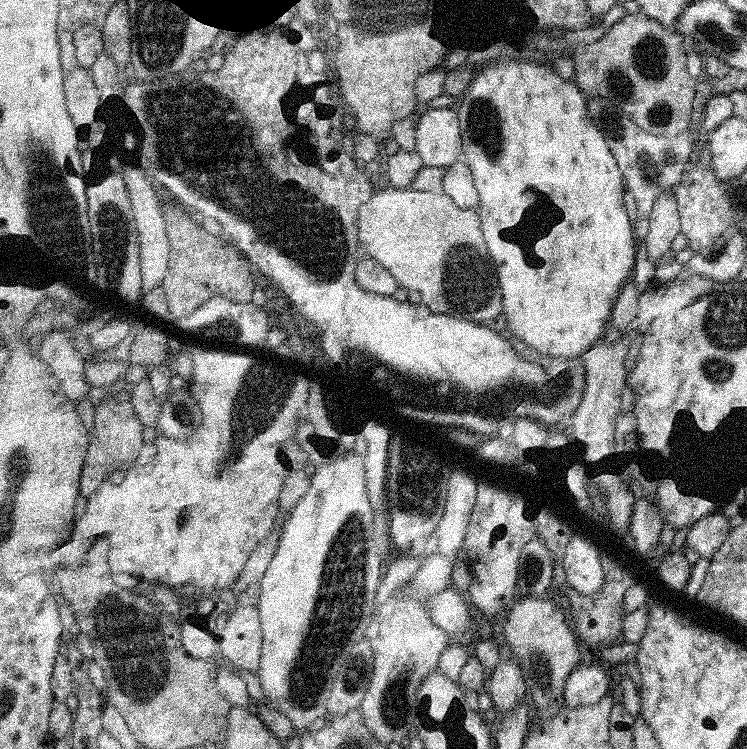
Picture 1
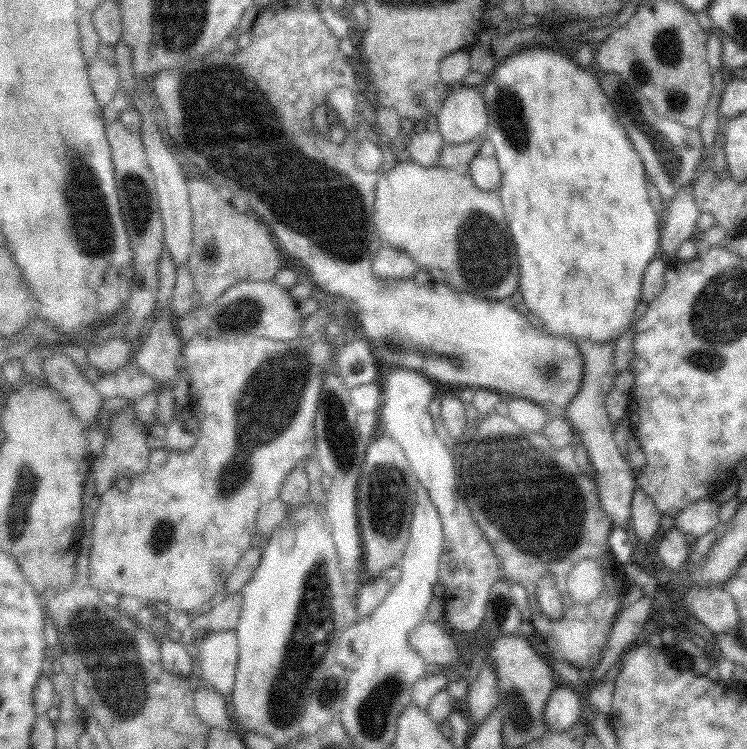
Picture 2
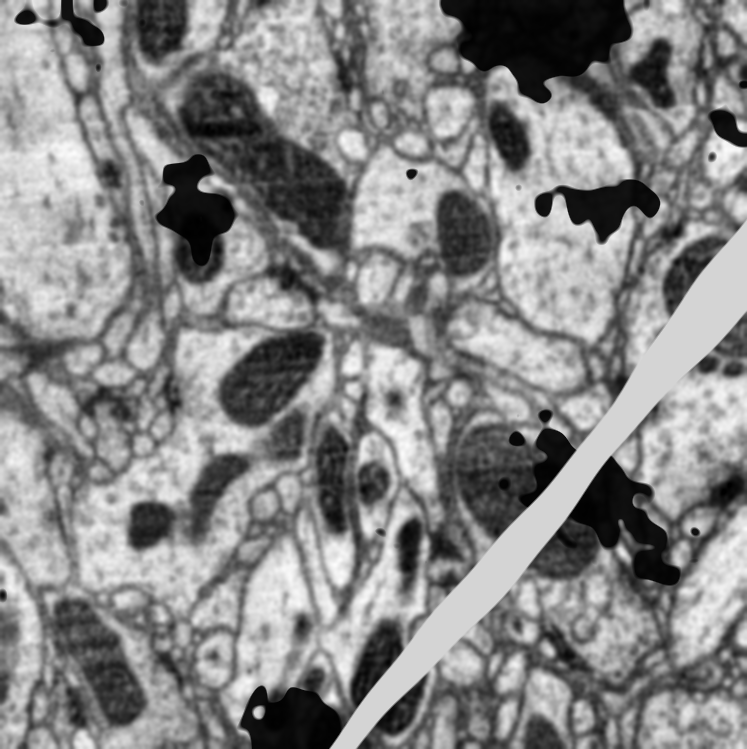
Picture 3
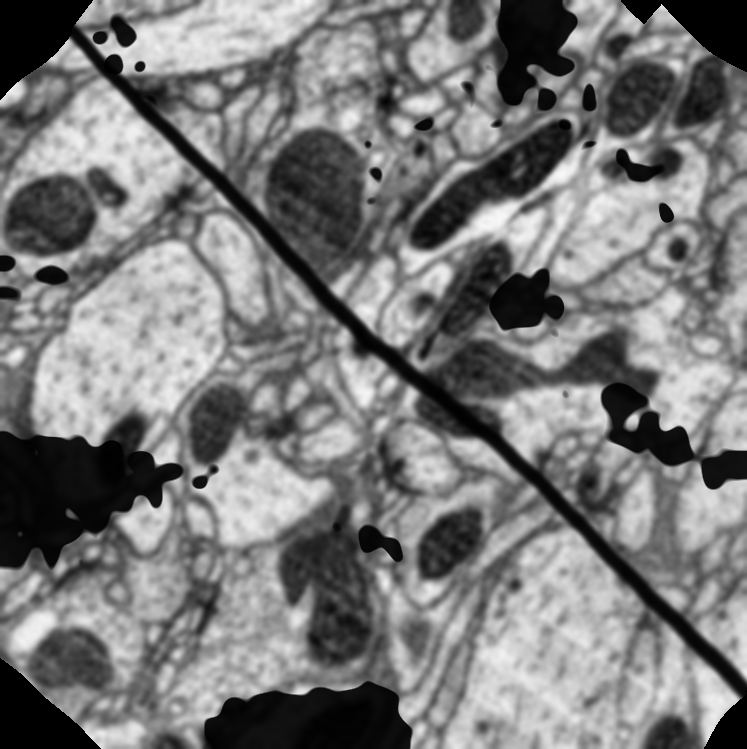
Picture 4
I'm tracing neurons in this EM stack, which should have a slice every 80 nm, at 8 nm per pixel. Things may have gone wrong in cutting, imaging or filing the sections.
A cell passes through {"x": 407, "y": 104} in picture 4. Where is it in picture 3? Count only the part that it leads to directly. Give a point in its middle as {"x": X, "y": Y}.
{"x": 513, "y": 677}

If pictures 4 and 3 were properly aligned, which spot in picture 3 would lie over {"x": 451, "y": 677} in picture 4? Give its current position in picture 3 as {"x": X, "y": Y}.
{"x": 102, "y": 146}

